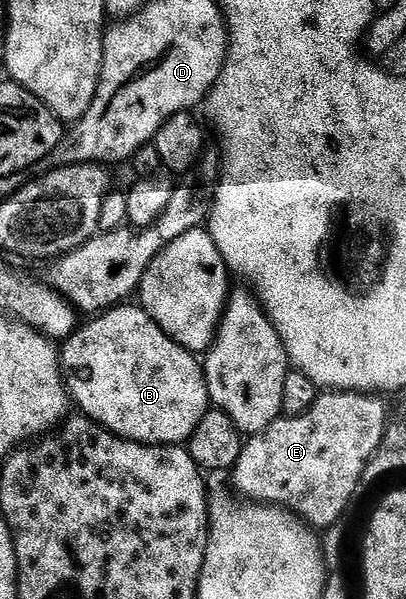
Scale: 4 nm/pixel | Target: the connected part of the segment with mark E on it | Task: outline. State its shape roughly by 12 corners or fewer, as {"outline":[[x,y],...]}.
{"outline":[[325,391],[242,444],[242,498],[338,524],[385,434],[380,396]]}

